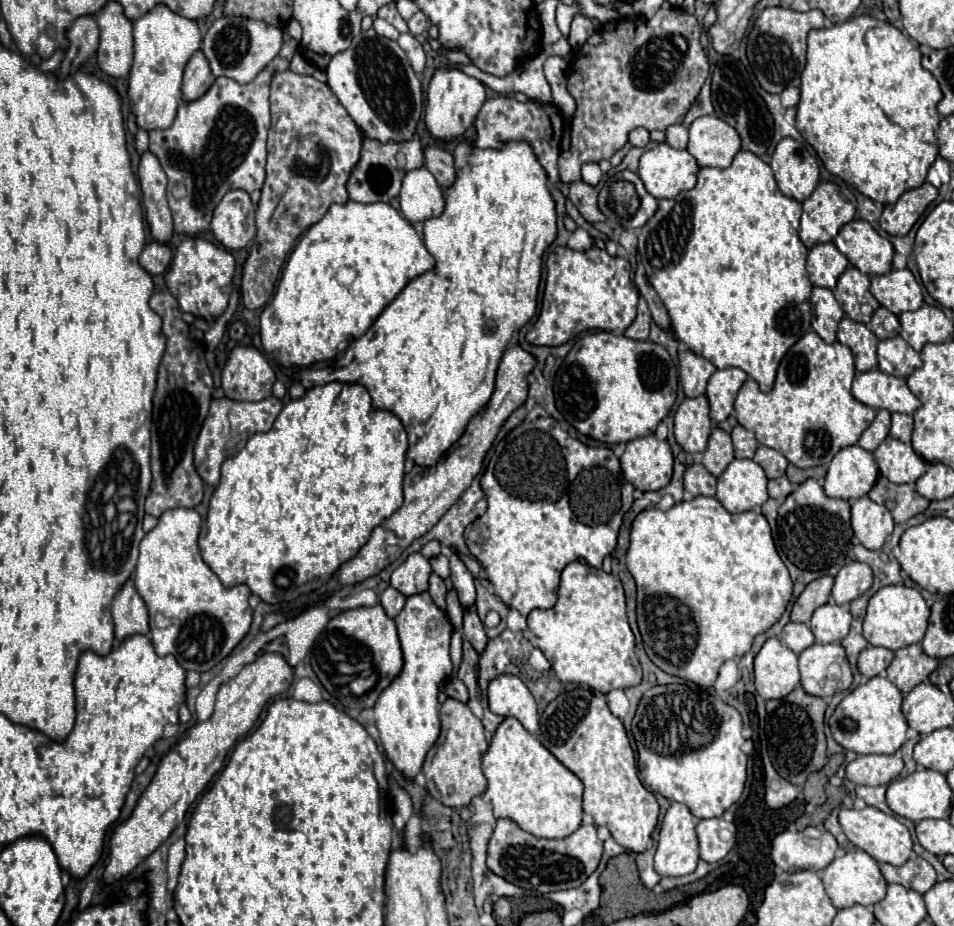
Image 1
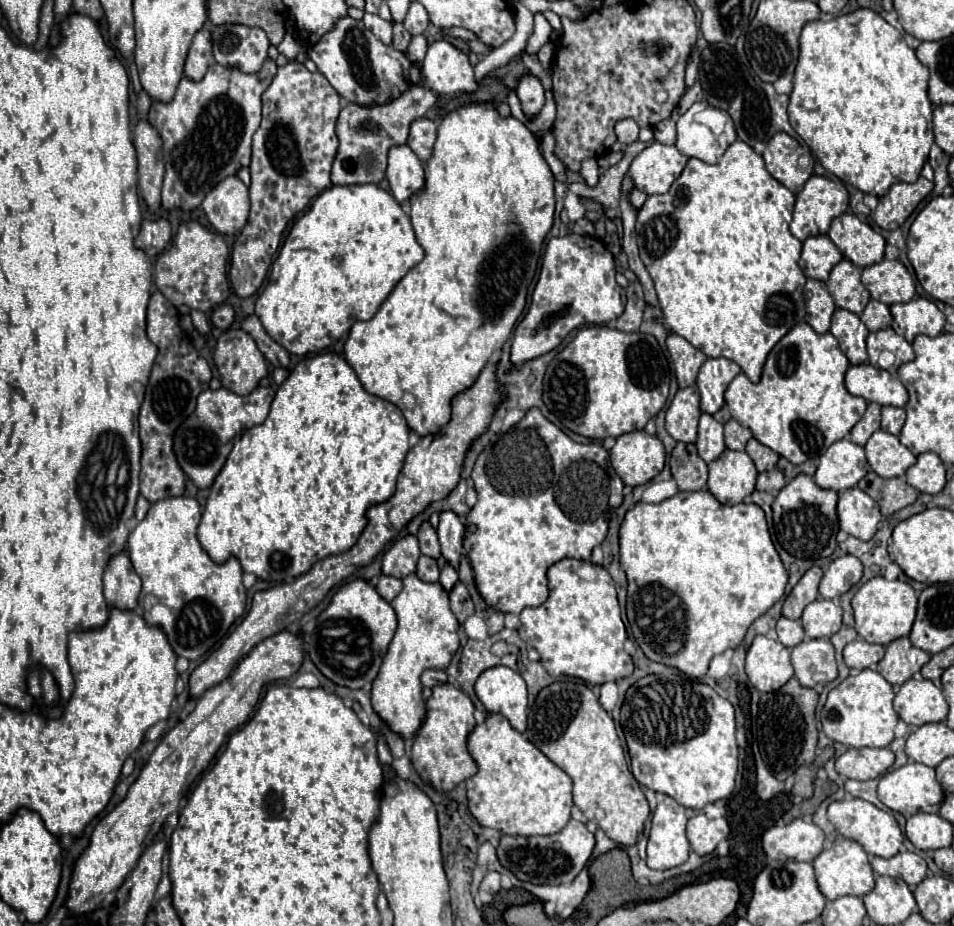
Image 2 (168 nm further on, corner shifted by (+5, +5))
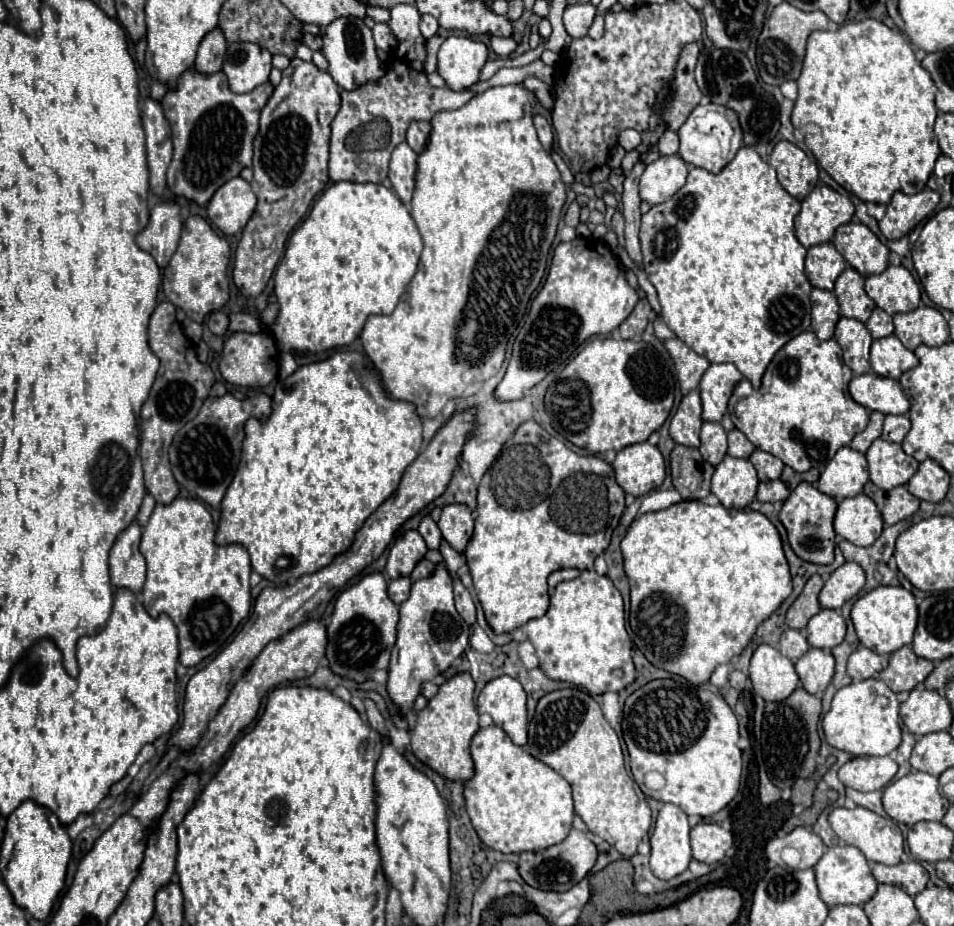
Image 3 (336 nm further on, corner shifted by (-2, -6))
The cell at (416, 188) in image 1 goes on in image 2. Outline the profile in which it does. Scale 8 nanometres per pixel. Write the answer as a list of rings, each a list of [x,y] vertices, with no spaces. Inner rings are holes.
[[[397,145],[397,147],[389,149],[387,173],[385,175],[387,175],[387,181],[389,181],[391,193],[399,203],[407,201],[425,183],[423,163],[409,149],[409,145]]]

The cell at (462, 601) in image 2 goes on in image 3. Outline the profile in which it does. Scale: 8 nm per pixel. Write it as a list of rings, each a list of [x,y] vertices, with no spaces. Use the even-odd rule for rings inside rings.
[[[460,580],[454,582],[454,596],[456,596],[456,610],[458,610],[458,614],[464,618],[464,622],[468,626],[472,626],[476,622],[476,608],[474,608],[470,592],[462,586]]]

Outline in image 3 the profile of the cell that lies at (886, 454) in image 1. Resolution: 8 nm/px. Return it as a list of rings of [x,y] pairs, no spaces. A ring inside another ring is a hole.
[[[878,438],[868,448],[866,458],[868,458],[870,480],[882,490],[908,484],[908,480],[918,470],[918,462],[912,456],[908,456],[900,444],[886,442],[882,438]]]

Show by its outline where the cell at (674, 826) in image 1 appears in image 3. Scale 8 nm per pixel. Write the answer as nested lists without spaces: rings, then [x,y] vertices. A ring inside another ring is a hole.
[[[674,804],[662,806],[656,818],[650,844],[650,868],[656,878],[670,880],[688,868],[692,860],[690,824],[682,808]]]

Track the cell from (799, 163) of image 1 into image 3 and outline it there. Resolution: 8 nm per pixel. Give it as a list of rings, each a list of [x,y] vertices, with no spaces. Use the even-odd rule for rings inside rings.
[[[780,140],[770,154],[770,166],[778,172],[778,182],[796,200],[804,200],[818,182],[818,166],[796,144]]]

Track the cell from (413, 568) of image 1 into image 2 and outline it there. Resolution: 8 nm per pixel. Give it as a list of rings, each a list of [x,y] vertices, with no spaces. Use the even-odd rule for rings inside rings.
[[[405,535],[395,541],[383,555],[383,573],[403,579],[415,573],[415,565],[419,559],[419,543],[415,535]]]

